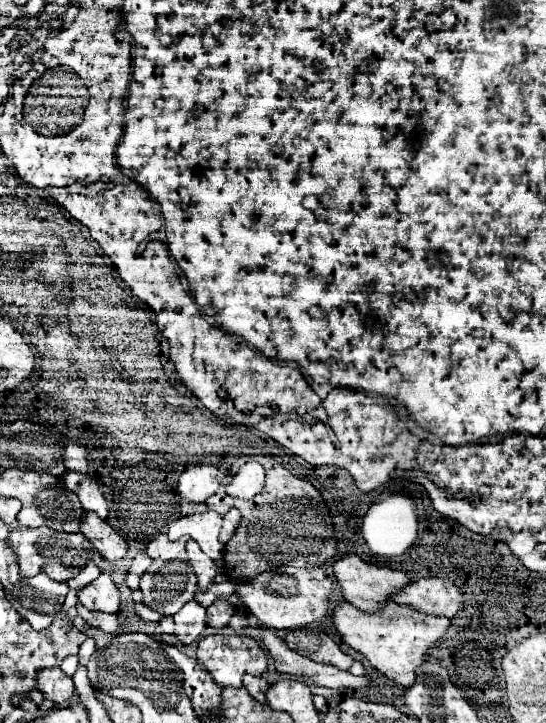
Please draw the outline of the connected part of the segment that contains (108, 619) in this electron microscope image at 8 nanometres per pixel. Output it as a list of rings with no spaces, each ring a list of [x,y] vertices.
[[[77,603],[77,613],[79,617],[83,617],[83,621],[87,623],[87,627],[105,631],[105,633],[115,633],[119,627],[119,615],[107,615],[107,613],[91,613],[85,607],[81,607],[81,603]]]

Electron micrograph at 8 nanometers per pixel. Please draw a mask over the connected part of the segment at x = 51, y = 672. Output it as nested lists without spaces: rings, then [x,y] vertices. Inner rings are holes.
[[[59,667],[43,669],[37,677],[37,689],[43,693],[45,699],[53,703],[65,703],[73,697],[73,679],[65,675]]]

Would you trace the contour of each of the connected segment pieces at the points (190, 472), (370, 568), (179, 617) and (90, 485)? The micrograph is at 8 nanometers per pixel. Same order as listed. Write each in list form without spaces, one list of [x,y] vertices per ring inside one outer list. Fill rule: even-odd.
[[[189,465],[177,481],[177,493],[189,503],[205,503],[225,479],[227,471],[221,471],[219,467]]]
[[[343,555],[333,565],[333,577],[341,589],[341,595],[347,603],[355,605],[361,611],[377,611],[385,601],[391,599],[393,591],[399,591],[407,585],[407,575],[403,571],[395,571],[389,567],[377,567],[361,561],[357,555]]]
[[[189,601],[181,607],[177,615],[173,615],[175,631],[173,635],[179,639],[181,645],[191,645],[203,631],[205,631],[205,609],[197,605],[197,601]]]
[[[69,471],[65,475],[65,485],[79,497],[85,511],[95,511],[101,519],[106,520],[109,515],[109,507],[99,489],[99,483],[91,475]]]

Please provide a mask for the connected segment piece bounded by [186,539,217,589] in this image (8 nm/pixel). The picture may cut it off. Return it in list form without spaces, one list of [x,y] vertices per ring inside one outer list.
[[[193,539],[188,541],[186,552],[187,555],[189,555],[189,563],[191,563],[193,569],[195,569],[195,575],[197,575],[199,585],[201,585],[203,589],[209,587],[209,585],[213,583],[213,579],[215,579],[215,573],[217,573],[215,561],[209,559]]]

